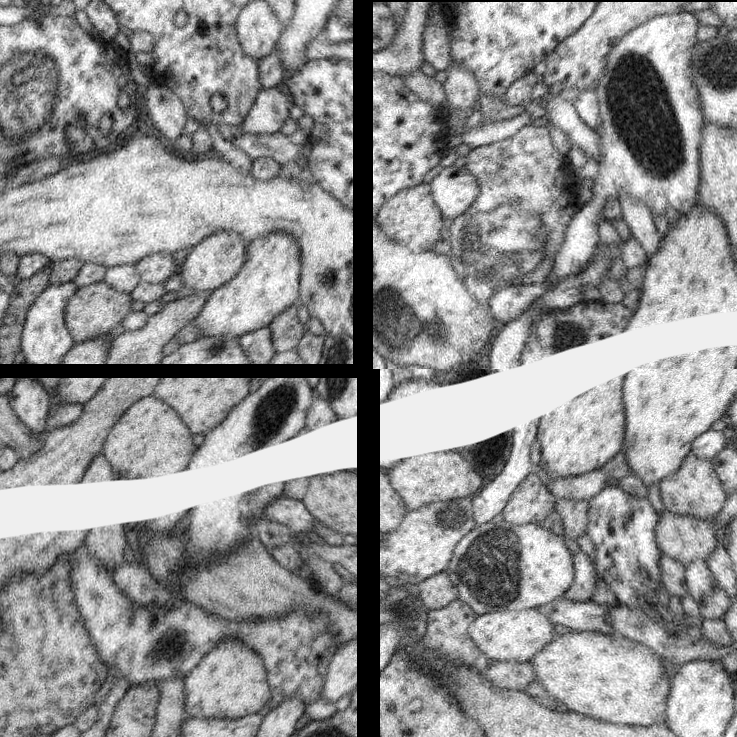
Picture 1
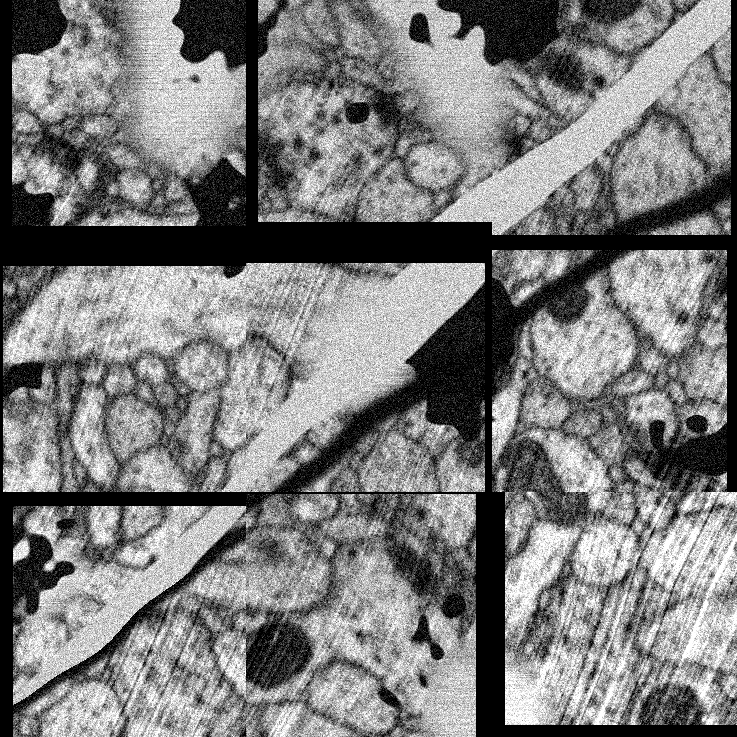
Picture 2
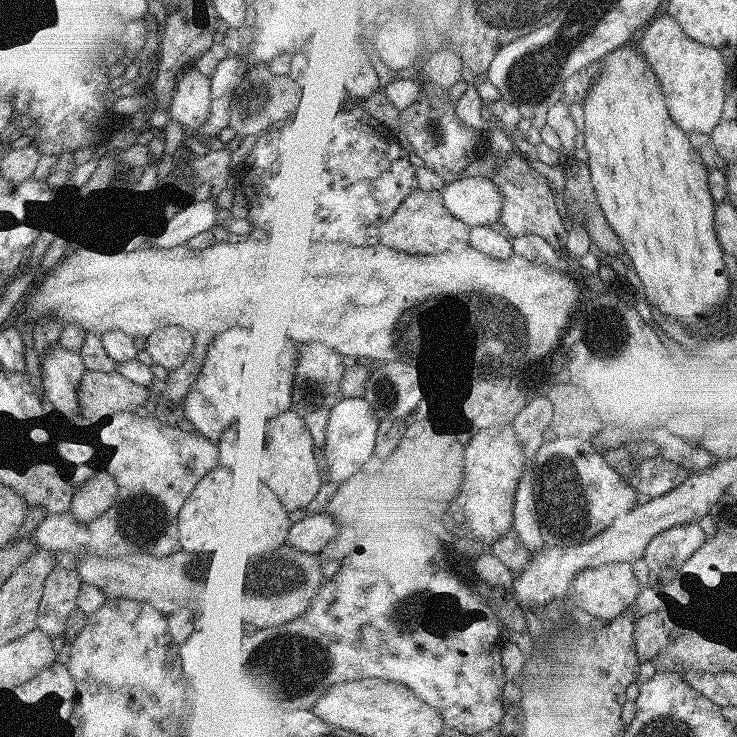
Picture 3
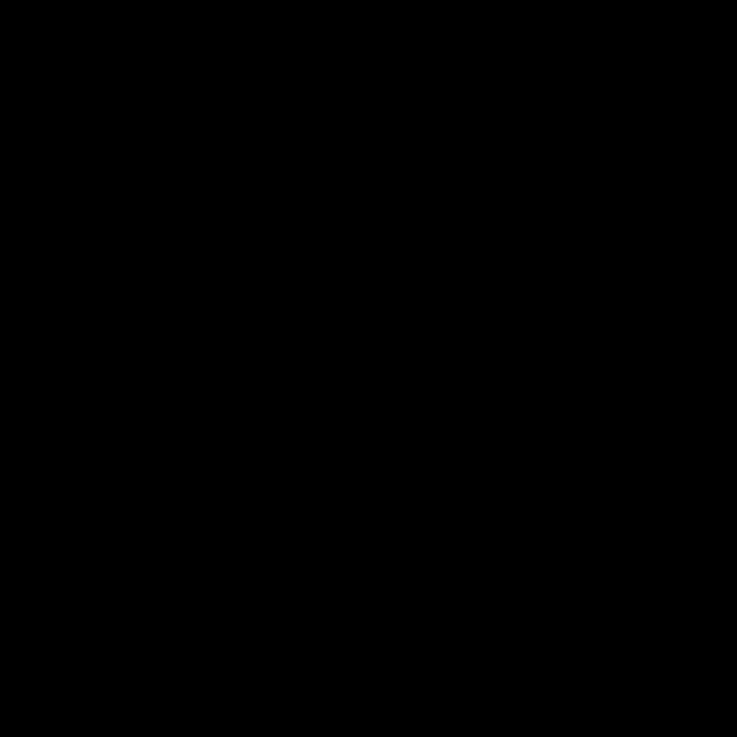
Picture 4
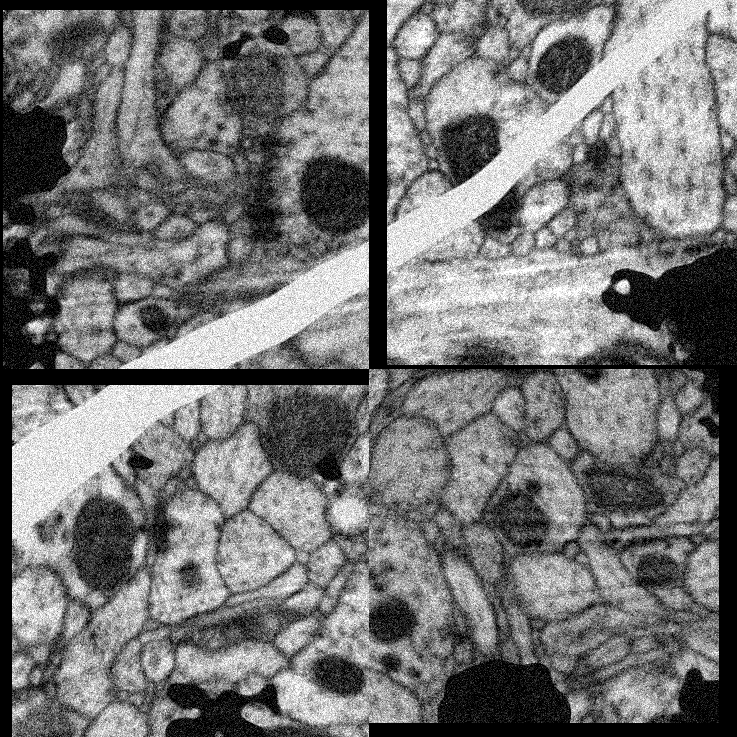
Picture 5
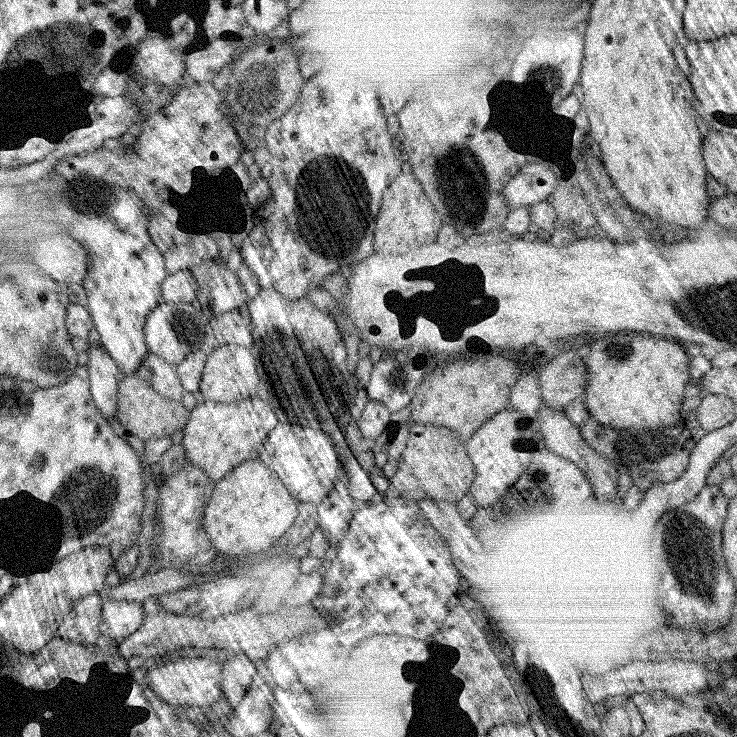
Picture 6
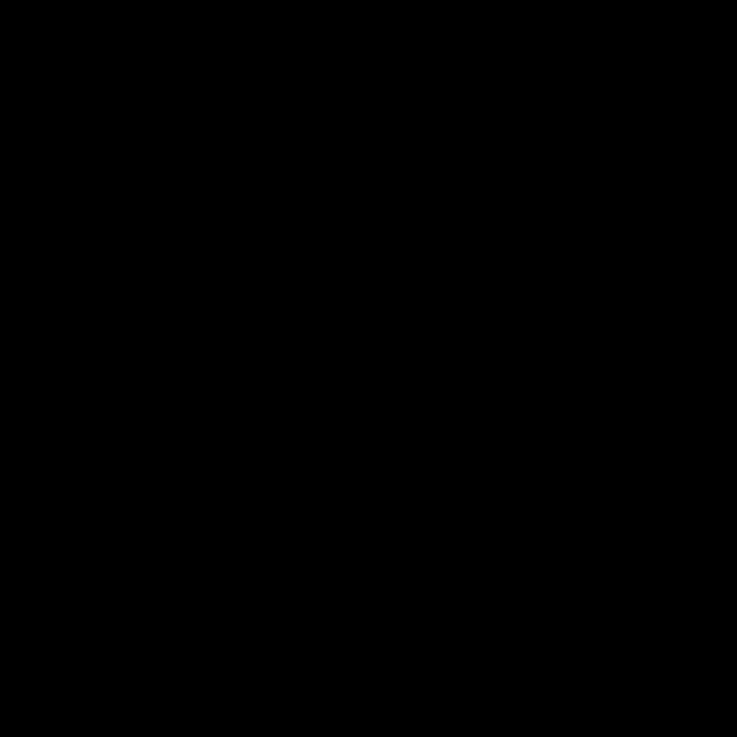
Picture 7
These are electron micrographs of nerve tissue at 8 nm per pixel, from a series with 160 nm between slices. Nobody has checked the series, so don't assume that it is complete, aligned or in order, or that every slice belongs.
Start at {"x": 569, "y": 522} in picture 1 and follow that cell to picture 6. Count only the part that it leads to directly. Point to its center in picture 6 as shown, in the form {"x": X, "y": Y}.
{"x": 654, "y": 455}

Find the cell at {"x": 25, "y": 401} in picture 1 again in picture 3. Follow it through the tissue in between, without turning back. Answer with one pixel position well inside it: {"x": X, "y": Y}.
{"x": 75, "y": 454}

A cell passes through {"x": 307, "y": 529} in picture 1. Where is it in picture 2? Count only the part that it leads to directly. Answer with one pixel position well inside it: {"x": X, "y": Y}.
{"x": 310, "y": 507}

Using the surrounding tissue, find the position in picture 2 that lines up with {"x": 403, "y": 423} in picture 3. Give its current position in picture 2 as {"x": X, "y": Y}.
{"x": 383, "y": 433}

